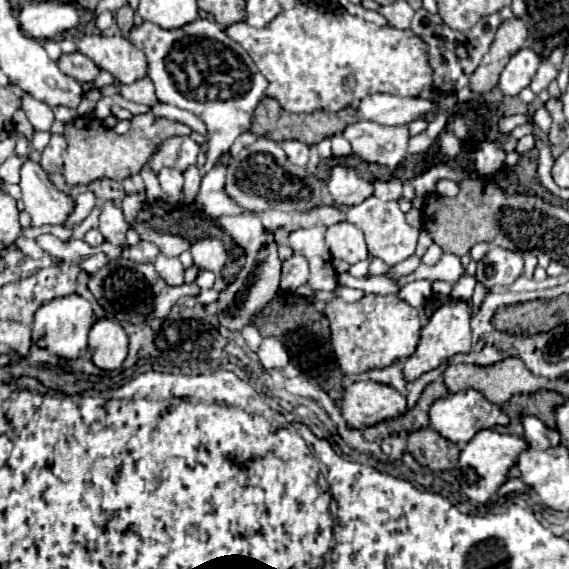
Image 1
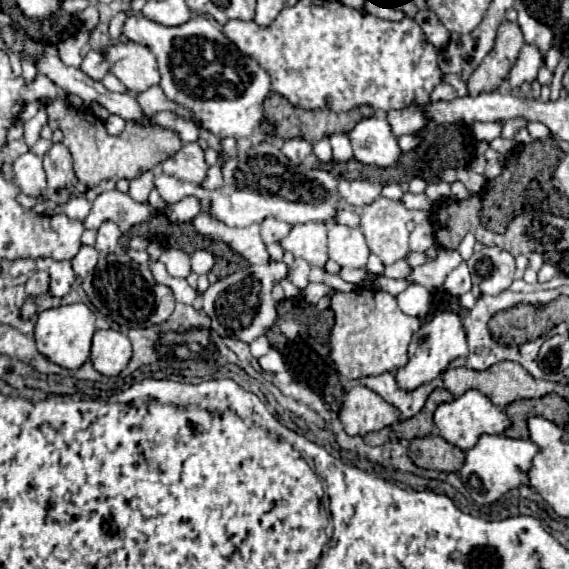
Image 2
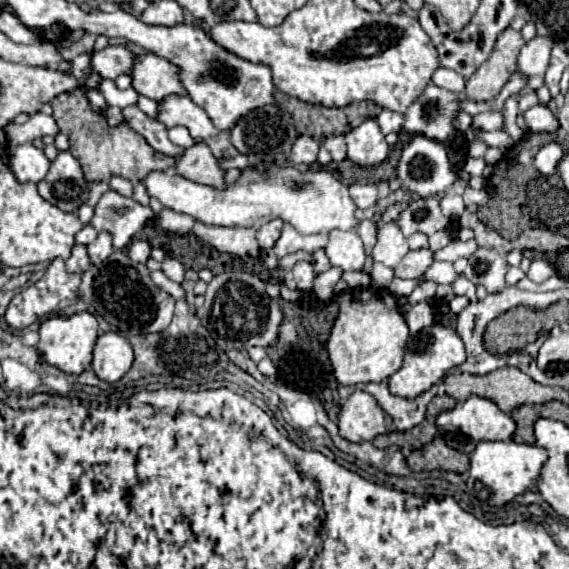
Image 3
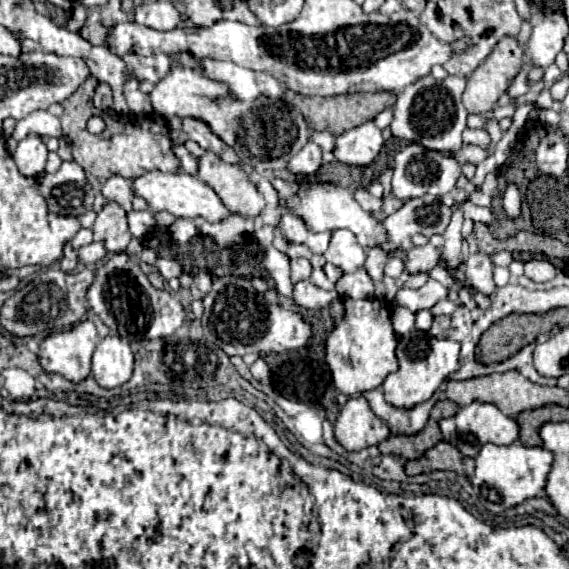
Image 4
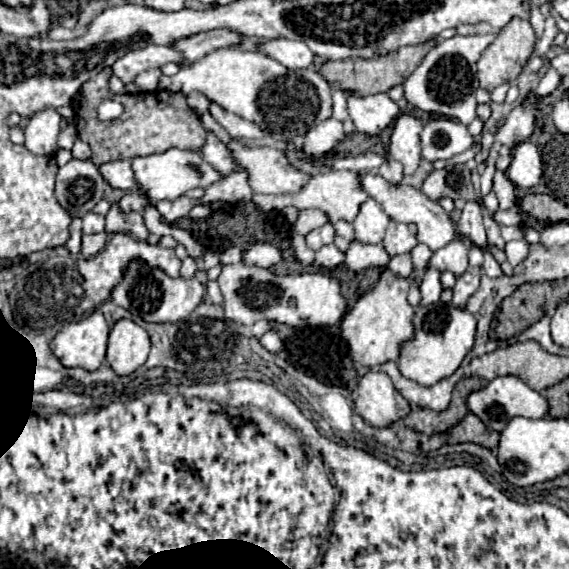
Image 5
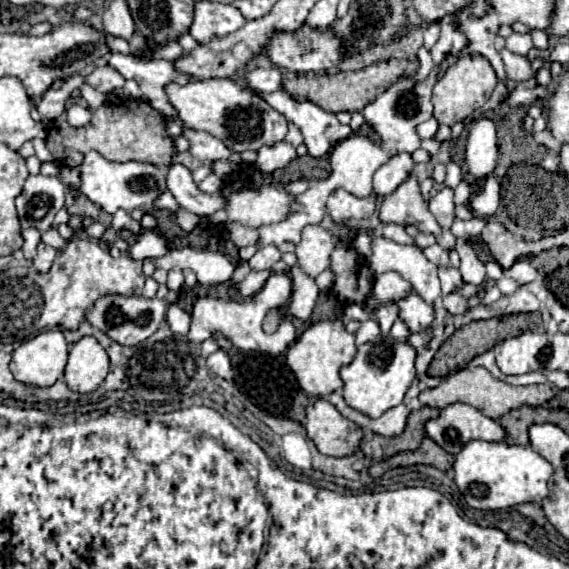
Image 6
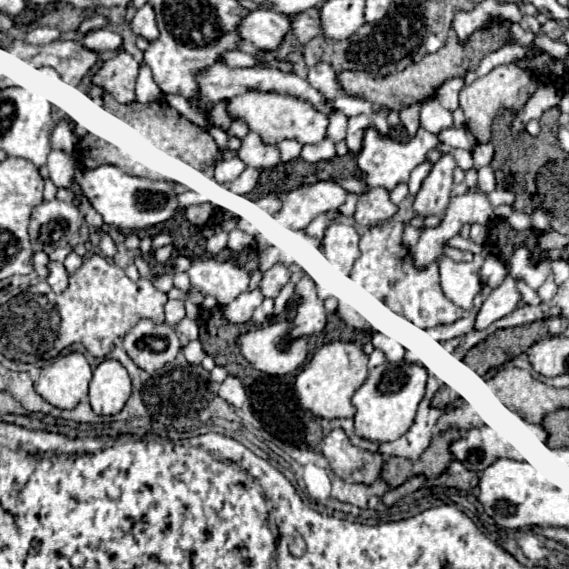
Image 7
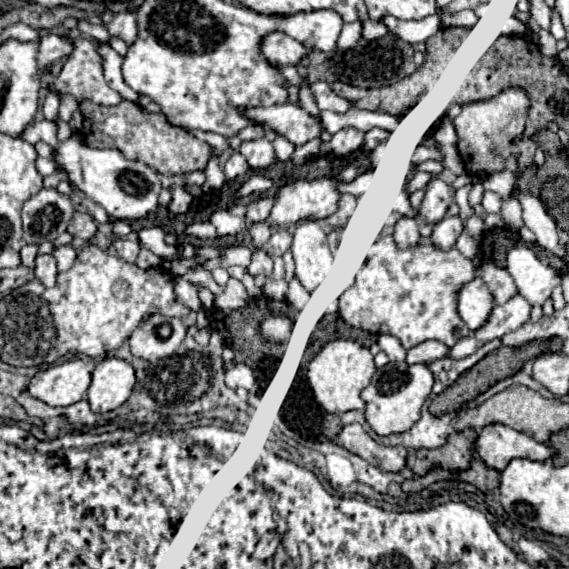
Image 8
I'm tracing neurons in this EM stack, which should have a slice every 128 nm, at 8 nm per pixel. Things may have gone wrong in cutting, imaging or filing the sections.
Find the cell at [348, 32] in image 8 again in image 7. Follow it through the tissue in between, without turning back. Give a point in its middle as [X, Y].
[376, 8]

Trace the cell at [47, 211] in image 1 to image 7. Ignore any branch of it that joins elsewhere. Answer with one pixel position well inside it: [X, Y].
[19, 121]

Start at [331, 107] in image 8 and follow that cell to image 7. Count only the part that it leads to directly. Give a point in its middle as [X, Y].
[324, 77]

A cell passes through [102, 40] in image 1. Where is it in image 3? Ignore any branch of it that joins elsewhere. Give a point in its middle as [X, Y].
[155, 78]

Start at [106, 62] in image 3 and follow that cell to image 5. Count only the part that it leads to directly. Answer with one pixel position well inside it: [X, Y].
[196, 46]

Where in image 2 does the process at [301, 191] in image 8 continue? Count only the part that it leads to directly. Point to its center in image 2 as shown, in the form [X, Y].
[189, 163]

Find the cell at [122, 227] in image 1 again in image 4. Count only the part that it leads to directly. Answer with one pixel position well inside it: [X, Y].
[95, 252]

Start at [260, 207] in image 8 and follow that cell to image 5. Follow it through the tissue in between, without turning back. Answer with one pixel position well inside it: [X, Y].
[215, 153]

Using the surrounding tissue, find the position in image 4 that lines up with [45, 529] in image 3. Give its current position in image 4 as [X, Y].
[45, 529]

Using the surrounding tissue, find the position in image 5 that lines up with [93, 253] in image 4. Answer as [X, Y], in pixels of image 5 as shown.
[104, 235]

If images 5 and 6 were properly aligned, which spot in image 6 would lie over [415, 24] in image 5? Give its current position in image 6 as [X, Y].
[374, 46]

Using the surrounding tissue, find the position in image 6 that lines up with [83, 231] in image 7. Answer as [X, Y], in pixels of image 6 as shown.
[65, 211]

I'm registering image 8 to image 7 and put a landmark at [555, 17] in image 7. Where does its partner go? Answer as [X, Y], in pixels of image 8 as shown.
[553, 37]

